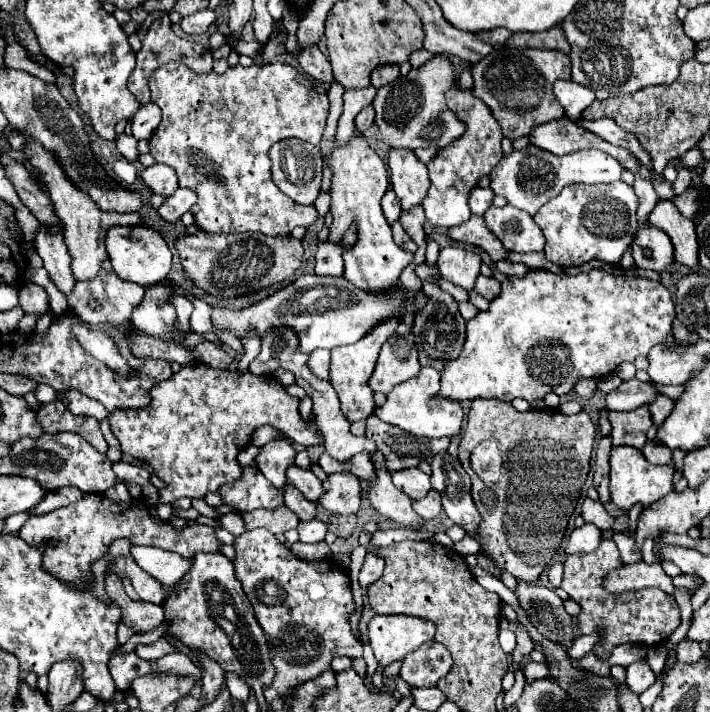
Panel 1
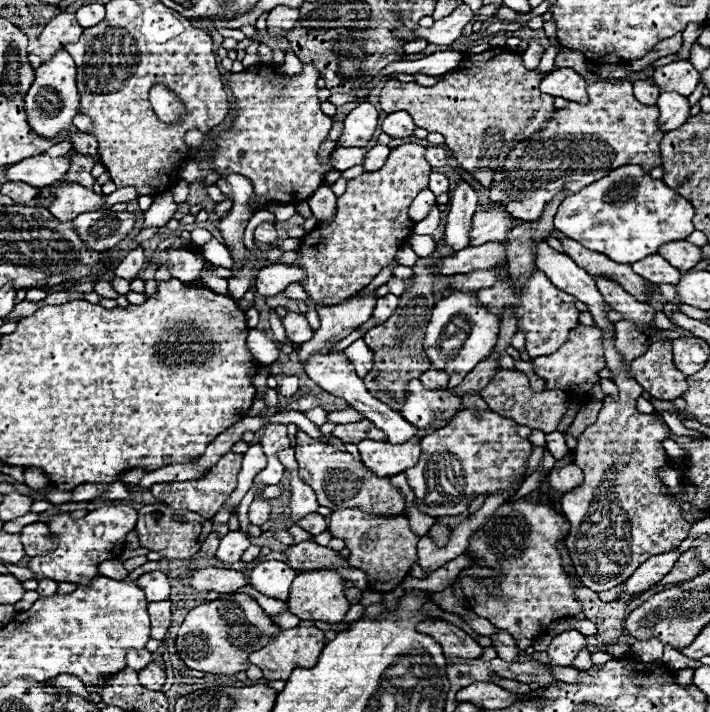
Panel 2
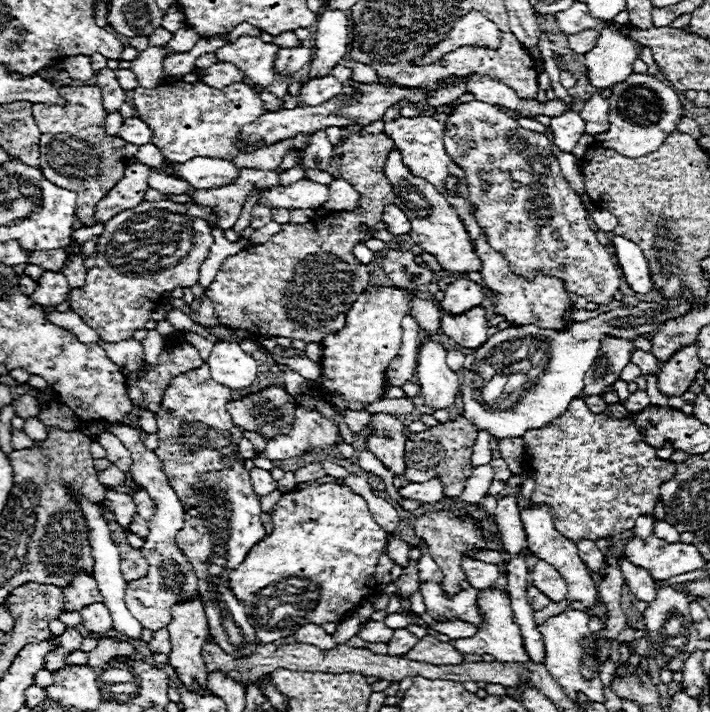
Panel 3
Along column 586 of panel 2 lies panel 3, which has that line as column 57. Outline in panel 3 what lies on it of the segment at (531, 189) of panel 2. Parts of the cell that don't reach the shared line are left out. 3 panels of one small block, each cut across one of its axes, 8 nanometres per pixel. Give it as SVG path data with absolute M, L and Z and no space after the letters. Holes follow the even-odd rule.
M60 86L66 106L60 104L34 104L32 112L40 128L40 168L54 184L72 188L78 196L76 216L84 226L92 226L96 204L122 180L126 158L120 152L124 140L104 132L106 110L98 86Z

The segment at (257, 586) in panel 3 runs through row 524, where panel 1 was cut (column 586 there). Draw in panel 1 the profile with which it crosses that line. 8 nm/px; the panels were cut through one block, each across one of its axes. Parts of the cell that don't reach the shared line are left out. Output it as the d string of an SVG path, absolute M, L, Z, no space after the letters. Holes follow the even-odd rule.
M530 268L522 278L506 278L500 294L490 302L490 308L486 312L480 310L478 316L466 324L466 344L460 356L442 372L440 392L442 396L458 402L474 400L478 396L500 398L506 402L512 402L514 398L534 402L542 400L548 392L566 396L578 378L602 378L614 372L620 362L634 362L640 354L646 356L656 344L678 346L672 336L674 316L676 312L670 292L660 282L652 282L642 276L626 276L626 268L614 268L612 272L592 268L578 276Z

